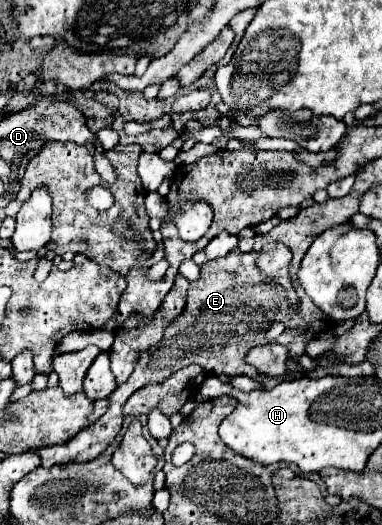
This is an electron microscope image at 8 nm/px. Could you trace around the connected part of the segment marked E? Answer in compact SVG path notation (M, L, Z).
M239 248L231 250L225 258L217 258L211 262L205 262L201 266L201 278L197 282L191 282L187 306L185 310L165 328L165 334L157 346L151 346L147 352L143 352L137 360L137 366L129 380L121 386L117 386L109 396L109 410L85 432L79 432L73 440L49 448L37 448L33 450L41 458L43 468L51 468L55 464L67 464L67 462L89 462L97 458L119 434L121 430L121 408L127 402L127 398L137 392L139 388L147 384L157 384L165 380L175 370L181 370L189 364L199 364L203 370L211 374L223 374L223 376L239 376L245 374L253 378L255 382L261 382L263 376L257 374L255 368L247 366L243 356L249 348L257 344L267 344L267 330L273 322L285 324L285 332L281 338L277 338L277 344L283 344L287 348L293 348L293 356L303 356L305 346L319 336L327 326L333 326L333 320L327 318L319 308L291 308L287 304L285 288L281 288L275 280L265 276L257 266L257 250L243 254Z

